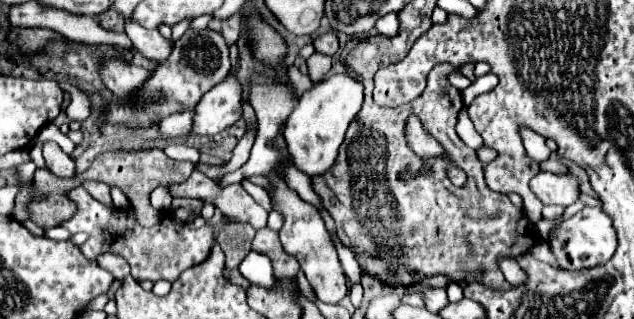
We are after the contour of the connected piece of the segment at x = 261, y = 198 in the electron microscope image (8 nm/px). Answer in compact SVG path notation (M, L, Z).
M243 180L241 184L243 184L243 188L245 188L253 198L255 198L255 202L257 202L257 204L261 204L267 212L271 212L271 210L273 210L273 208L271 208L271 196L269 196L261 186L255 186L255 184L251 184L249 180Z

